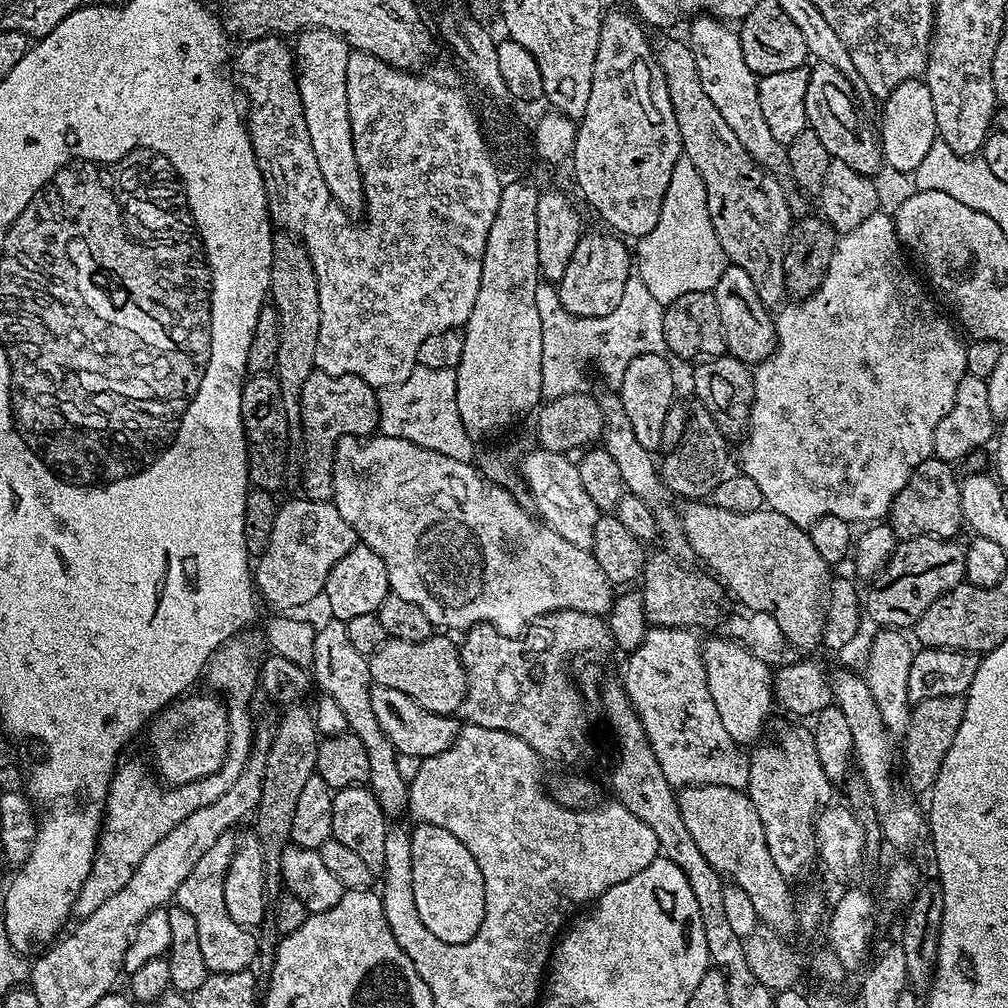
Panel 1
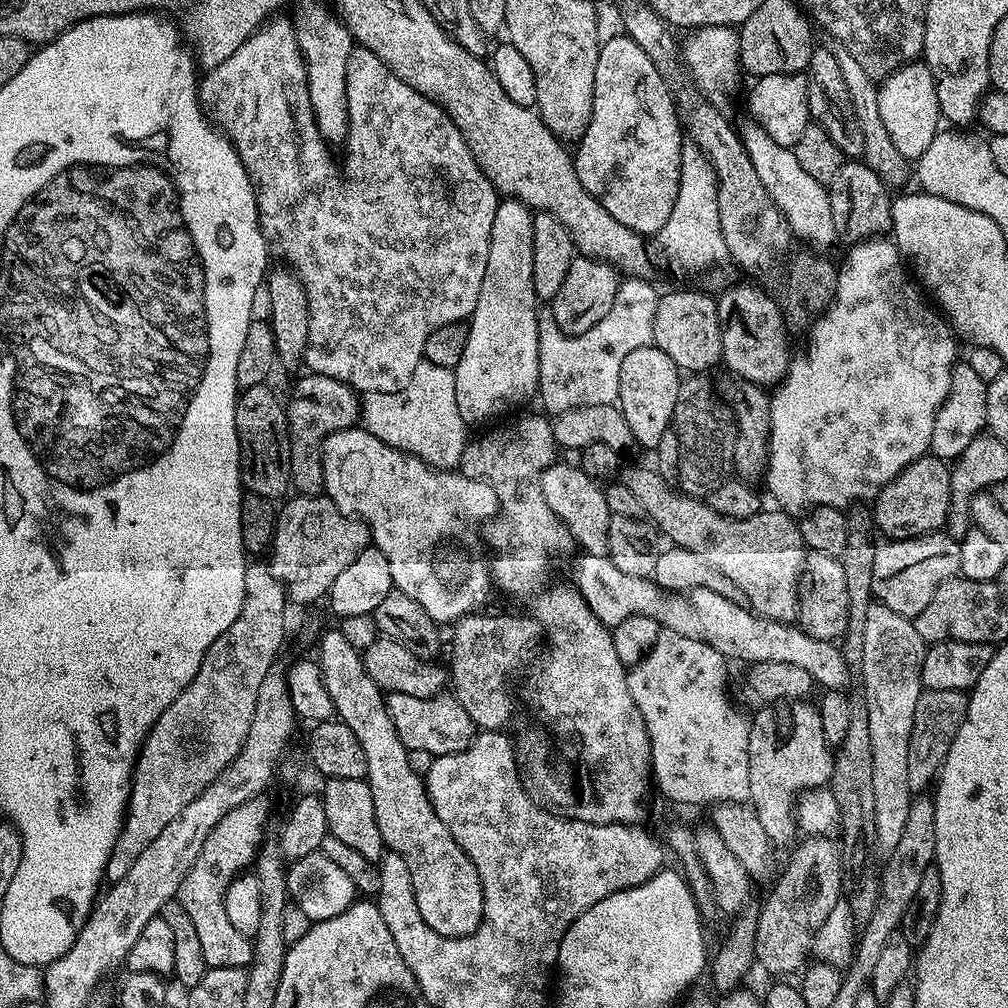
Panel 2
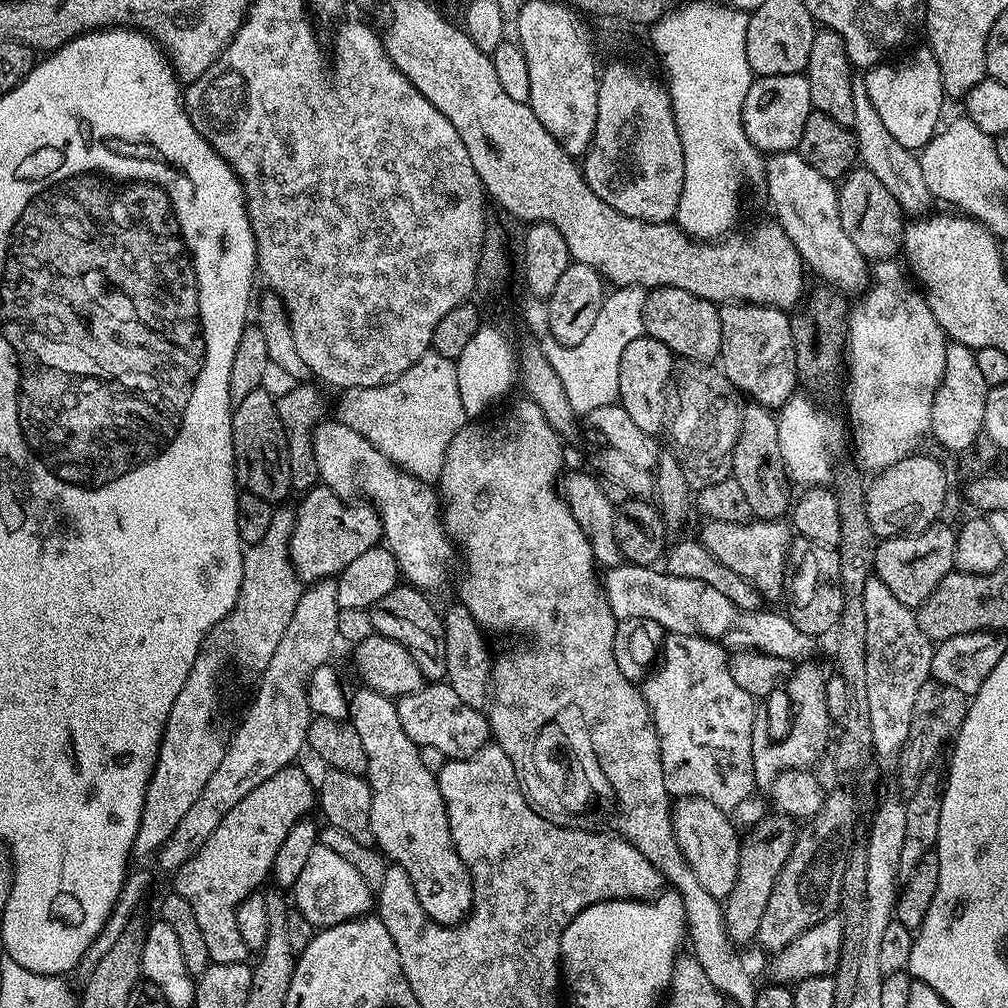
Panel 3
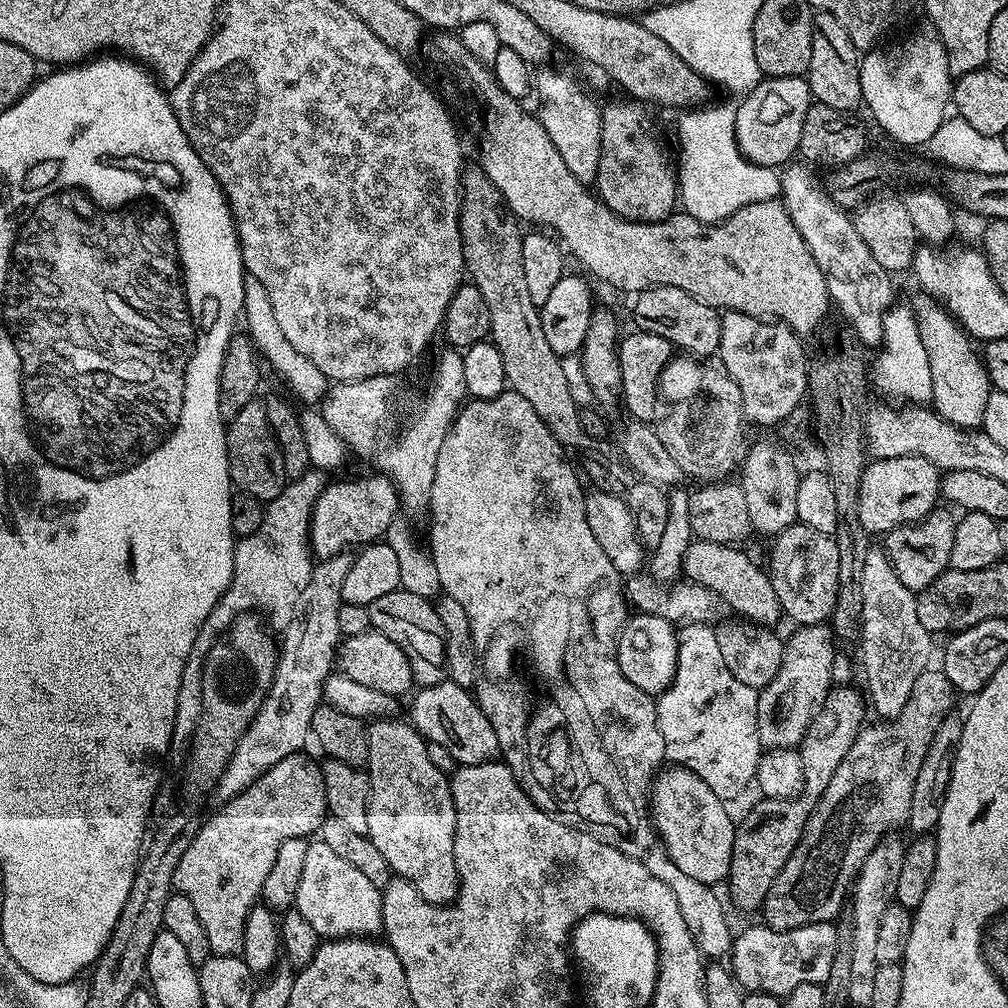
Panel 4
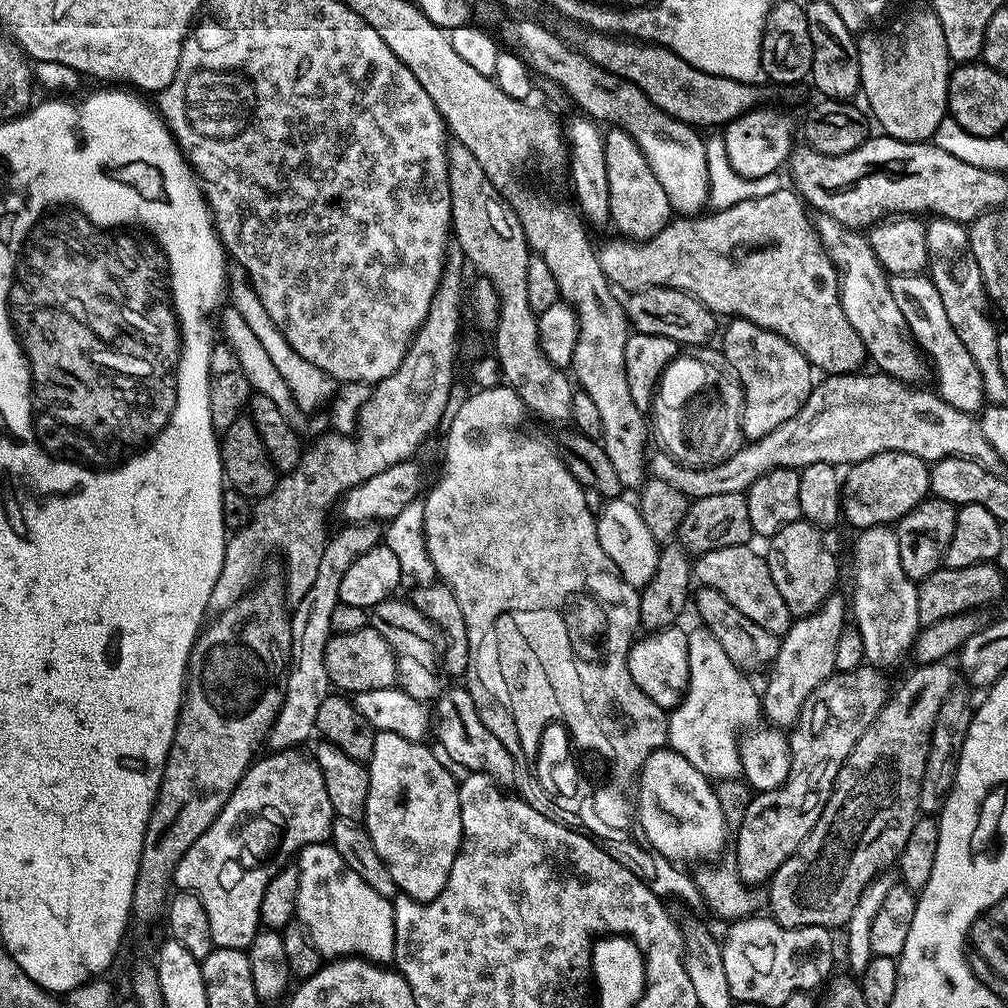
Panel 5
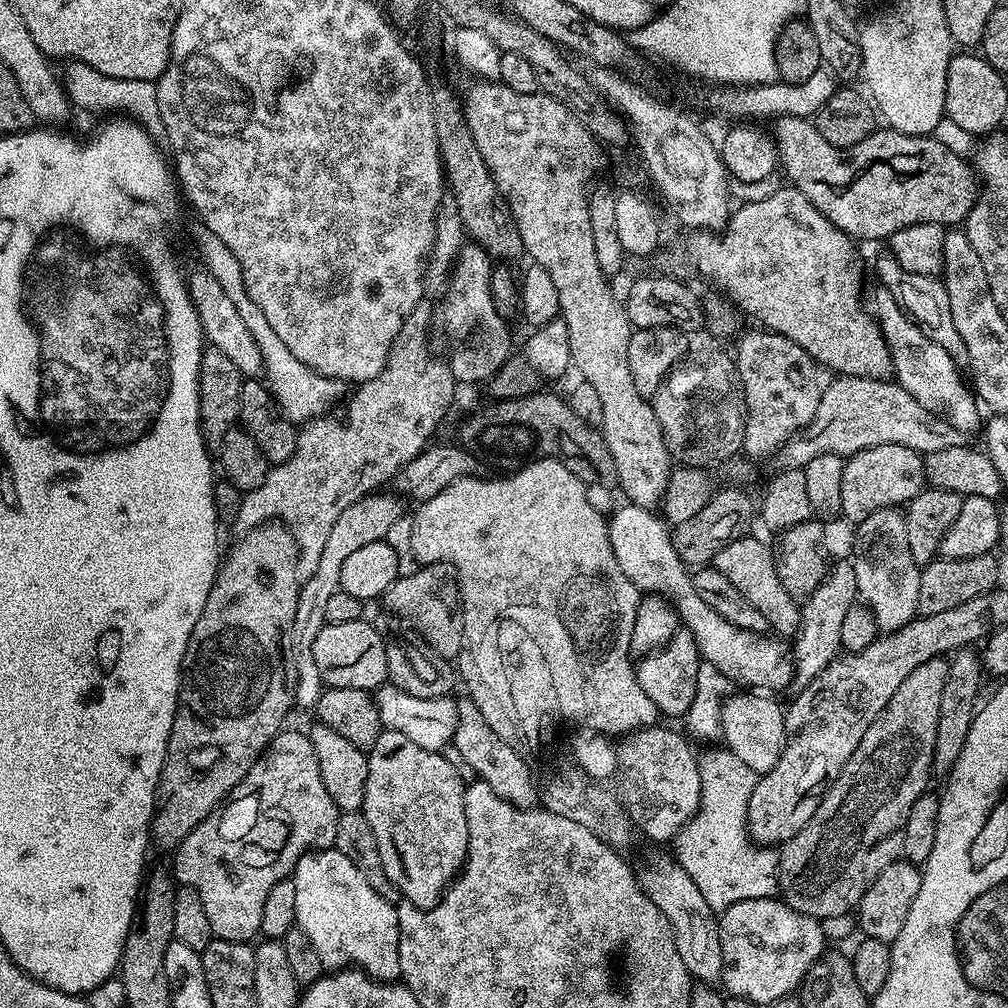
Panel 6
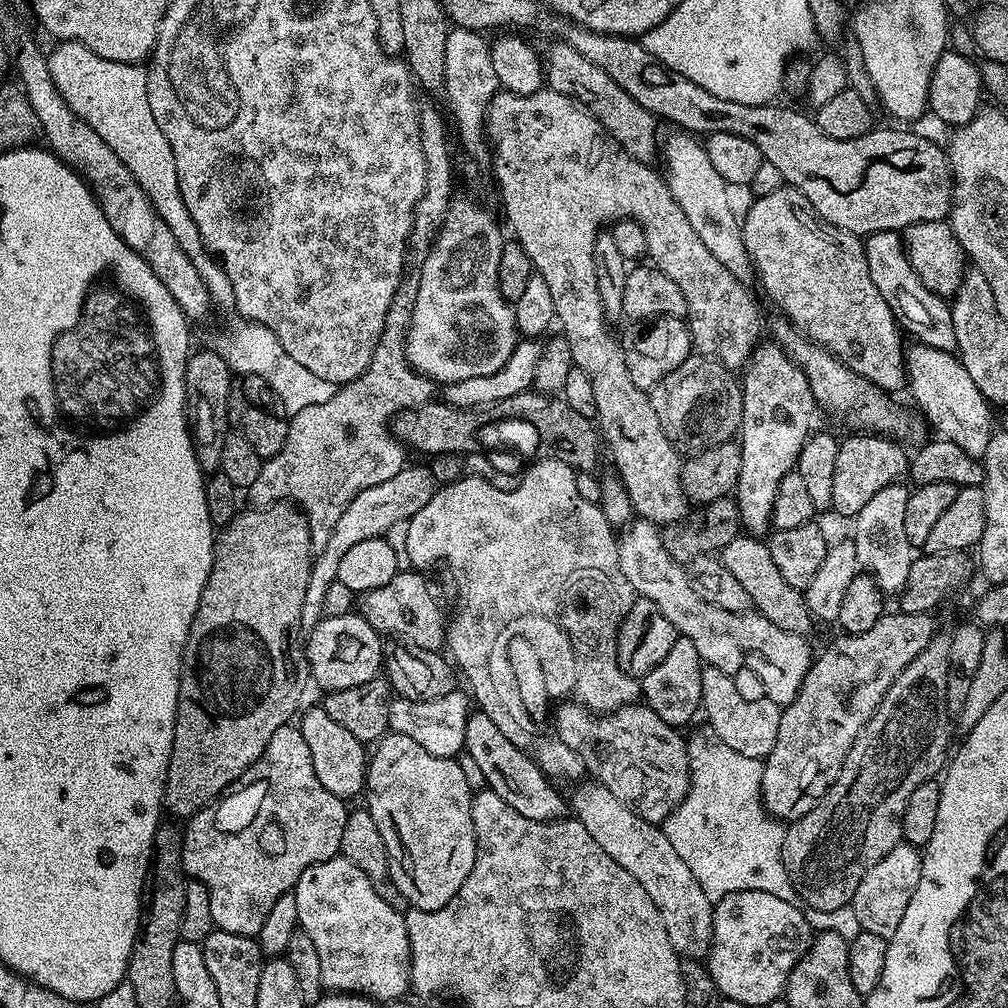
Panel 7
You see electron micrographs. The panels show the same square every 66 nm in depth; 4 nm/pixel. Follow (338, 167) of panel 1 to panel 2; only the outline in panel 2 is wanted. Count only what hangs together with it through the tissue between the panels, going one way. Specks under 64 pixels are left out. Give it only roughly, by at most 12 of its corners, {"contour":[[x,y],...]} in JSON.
{"contour":[[331,7],[294,16],[316,128],[348,137],[354,41]]}

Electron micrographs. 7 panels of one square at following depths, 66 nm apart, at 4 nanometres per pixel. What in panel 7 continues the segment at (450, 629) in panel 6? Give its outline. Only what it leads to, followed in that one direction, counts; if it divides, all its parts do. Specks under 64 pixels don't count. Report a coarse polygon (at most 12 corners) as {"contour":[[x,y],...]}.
{"contour":[[397,571],[358,612],[381,637],[445,647],[446,616],[423,571]]}

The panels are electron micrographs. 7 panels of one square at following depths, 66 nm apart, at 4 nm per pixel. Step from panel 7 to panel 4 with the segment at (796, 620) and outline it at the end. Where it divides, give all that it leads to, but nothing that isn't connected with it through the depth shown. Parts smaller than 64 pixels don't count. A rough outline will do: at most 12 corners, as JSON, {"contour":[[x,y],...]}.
{"contour":[[693,539],[683,575],[756,626],[782,620],[767,571],[736,546]]}

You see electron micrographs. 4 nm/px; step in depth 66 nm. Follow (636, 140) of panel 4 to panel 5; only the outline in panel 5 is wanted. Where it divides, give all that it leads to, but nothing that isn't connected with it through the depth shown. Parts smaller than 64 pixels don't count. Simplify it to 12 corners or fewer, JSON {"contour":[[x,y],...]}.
{"contour":[[604,132],[611,227],[649,240],[674,213],[629,132]]}

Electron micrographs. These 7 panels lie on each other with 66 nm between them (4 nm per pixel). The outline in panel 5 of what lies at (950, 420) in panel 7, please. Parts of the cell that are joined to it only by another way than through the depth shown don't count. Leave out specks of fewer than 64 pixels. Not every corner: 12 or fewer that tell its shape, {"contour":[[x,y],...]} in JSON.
{"contour":[[814,223],[842,310],[871,363],[912,386],[929,375],[889,273],[863,231]]}

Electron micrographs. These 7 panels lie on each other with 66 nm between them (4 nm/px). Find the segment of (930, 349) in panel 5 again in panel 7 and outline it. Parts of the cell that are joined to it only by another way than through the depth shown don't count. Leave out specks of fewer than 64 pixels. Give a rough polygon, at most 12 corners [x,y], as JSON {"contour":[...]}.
{"contour":[[900,232],[864,240],[866,266],[913,341],[955,353],[949,301],[922,286]]}

